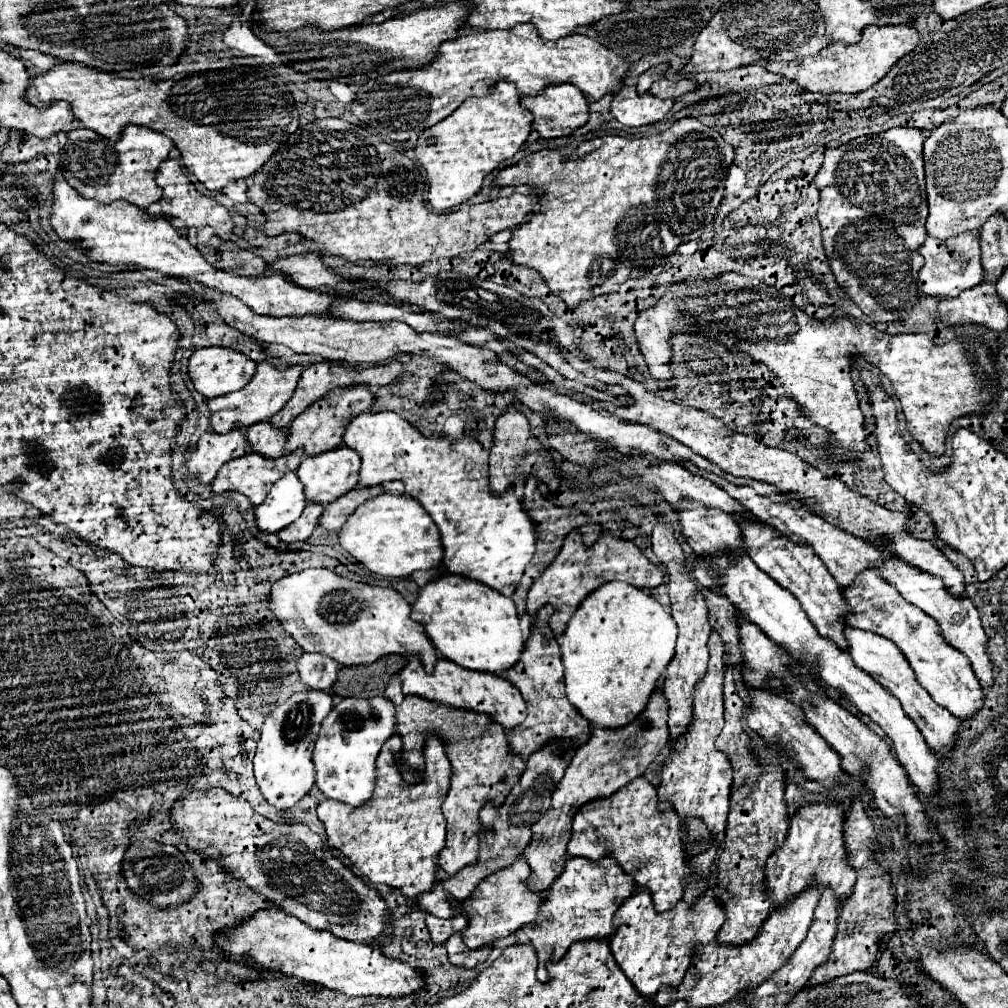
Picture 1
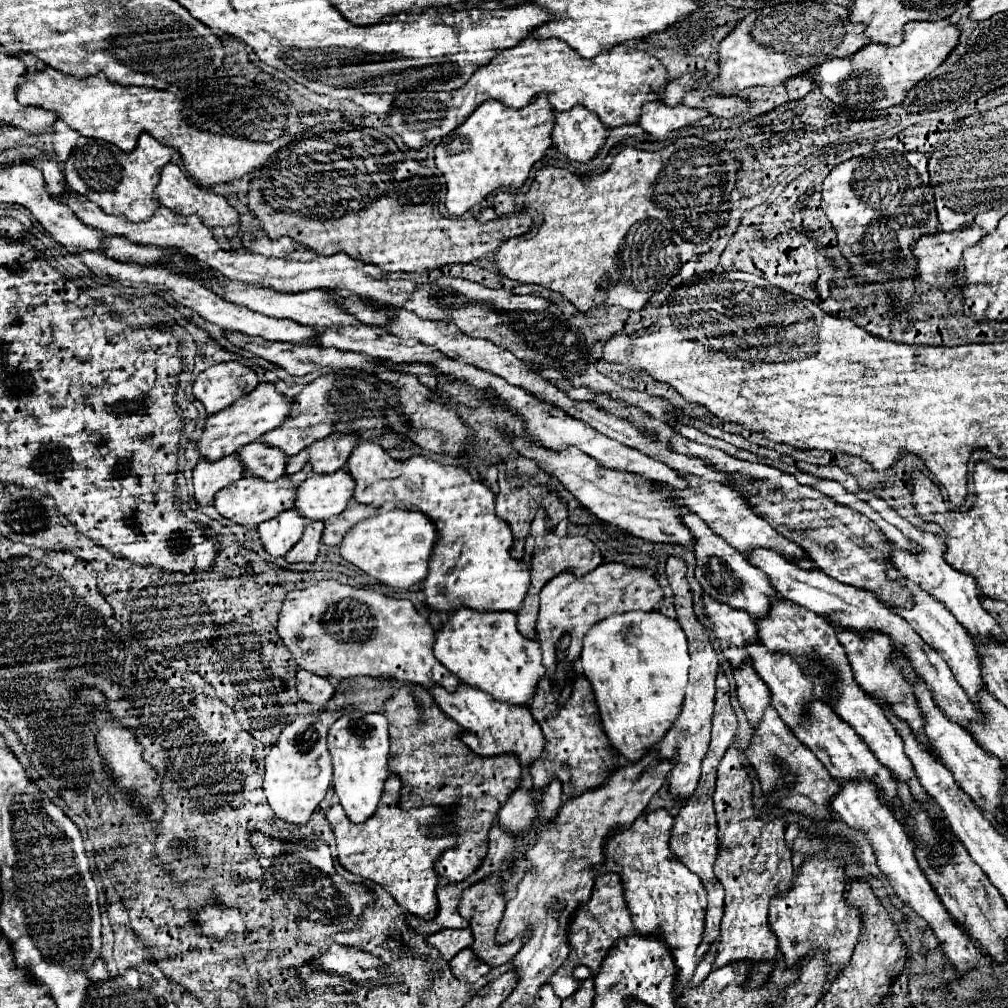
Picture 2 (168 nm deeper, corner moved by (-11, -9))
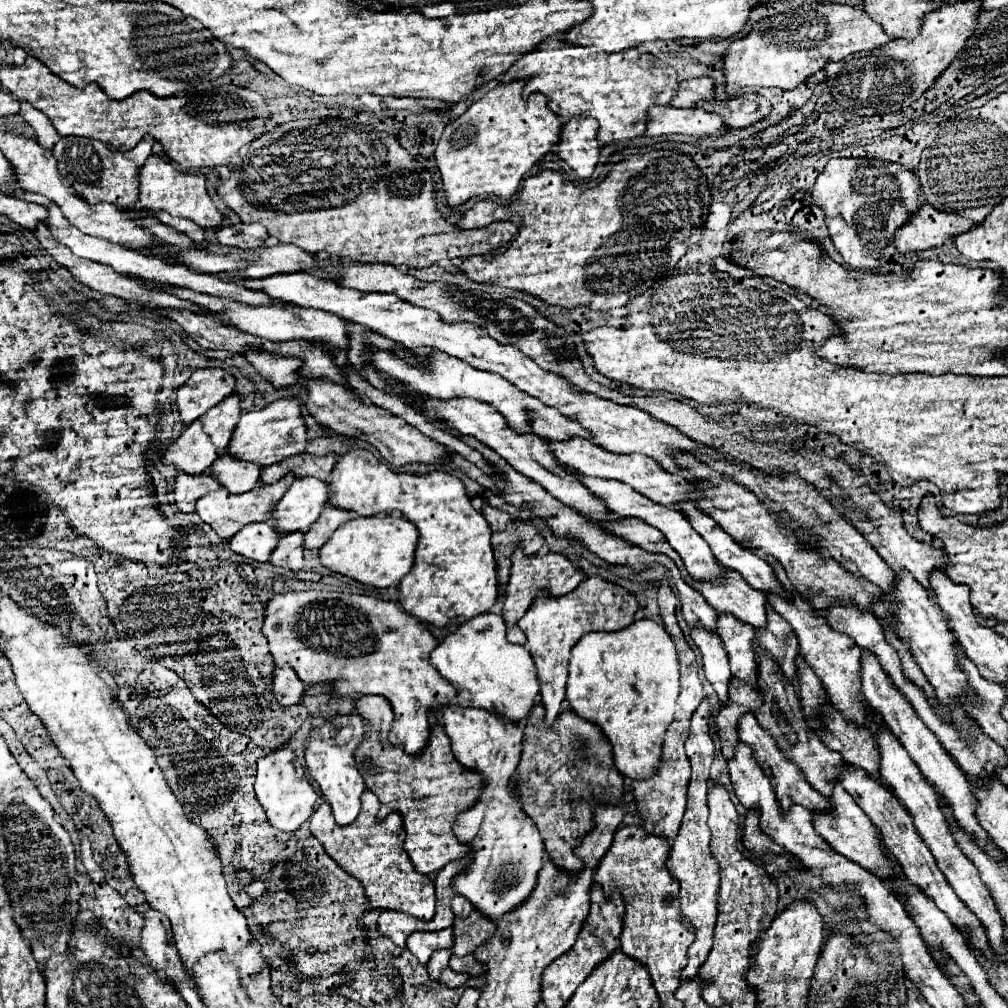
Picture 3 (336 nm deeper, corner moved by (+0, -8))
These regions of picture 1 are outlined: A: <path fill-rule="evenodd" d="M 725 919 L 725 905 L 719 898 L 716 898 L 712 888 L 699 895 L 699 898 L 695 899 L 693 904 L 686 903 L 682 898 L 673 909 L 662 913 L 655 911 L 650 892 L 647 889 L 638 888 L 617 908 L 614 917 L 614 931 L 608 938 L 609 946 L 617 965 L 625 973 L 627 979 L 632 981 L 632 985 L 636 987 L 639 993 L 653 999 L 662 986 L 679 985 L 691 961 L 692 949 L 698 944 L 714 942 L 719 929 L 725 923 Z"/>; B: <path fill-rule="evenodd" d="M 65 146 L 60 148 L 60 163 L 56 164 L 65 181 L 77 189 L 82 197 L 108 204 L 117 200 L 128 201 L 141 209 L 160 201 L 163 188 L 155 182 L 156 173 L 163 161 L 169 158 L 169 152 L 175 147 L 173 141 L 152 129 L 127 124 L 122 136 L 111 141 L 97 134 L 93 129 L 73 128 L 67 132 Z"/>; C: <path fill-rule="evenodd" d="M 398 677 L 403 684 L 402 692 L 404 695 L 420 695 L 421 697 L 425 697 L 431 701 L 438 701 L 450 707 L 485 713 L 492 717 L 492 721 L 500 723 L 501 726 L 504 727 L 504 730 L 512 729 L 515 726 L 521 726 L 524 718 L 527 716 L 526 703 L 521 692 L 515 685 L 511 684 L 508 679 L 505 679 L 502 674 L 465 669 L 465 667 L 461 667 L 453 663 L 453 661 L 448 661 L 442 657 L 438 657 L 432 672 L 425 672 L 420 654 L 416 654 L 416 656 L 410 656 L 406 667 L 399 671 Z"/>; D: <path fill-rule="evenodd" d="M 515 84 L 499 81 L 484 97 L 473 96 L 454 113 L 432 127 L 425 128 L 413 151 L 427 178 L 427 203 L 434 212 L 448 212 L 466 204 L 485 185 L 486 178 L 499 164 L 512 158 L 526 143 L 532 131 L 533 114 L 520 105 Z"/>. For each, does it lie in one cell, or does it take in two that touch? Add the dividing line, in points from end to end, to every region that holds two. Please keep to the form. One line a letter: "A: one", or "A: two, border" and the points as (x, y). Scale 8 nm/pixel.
A: one
B: one
C: one
D: one

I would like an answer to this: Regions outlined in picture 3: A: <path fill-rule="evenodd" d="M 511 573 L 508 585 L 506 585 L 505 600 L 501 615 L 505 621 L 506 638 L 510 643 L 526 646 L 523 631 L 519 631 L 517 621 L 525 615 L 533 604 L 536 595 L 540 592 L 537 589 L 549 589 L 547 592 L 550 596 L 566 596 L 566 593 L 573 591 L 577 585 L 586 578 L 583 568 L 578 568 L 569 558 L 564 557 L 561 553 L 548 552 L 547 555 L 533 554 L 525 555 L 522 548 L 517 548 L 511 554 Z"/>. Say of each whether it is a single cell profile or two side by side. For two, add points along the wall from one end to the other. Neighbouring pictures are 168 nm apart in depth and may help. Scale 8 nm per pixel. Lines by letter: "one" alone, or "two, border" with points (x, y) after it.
A: one

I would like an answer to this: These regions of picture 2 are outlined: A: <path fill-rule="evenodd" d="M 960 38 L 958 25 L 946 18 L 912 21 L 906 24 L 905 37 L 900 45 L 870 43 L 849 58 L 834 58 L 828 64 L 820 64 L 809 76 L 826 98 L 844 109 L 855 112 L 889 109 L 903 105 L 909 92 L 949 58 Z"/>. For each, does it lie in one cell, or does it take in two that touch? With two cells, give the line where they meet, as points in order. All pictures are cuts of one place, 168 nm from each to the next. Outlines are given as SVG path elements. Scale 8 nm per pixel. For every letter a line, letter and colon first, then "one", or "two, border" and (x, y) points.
A: one

